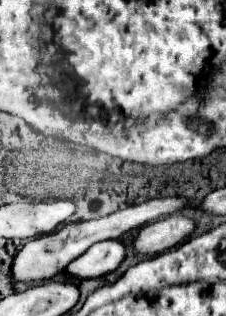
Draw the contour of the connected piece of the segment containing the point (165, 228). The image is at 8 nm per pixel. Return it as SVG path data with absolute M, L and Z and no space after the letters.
M167 216L163 220L157 220L153 224L145 224L135 240L133 248L141 254L159 254L167 248L177 246L181 240L185 240L189 234L193 234L197 222L185 216Z

